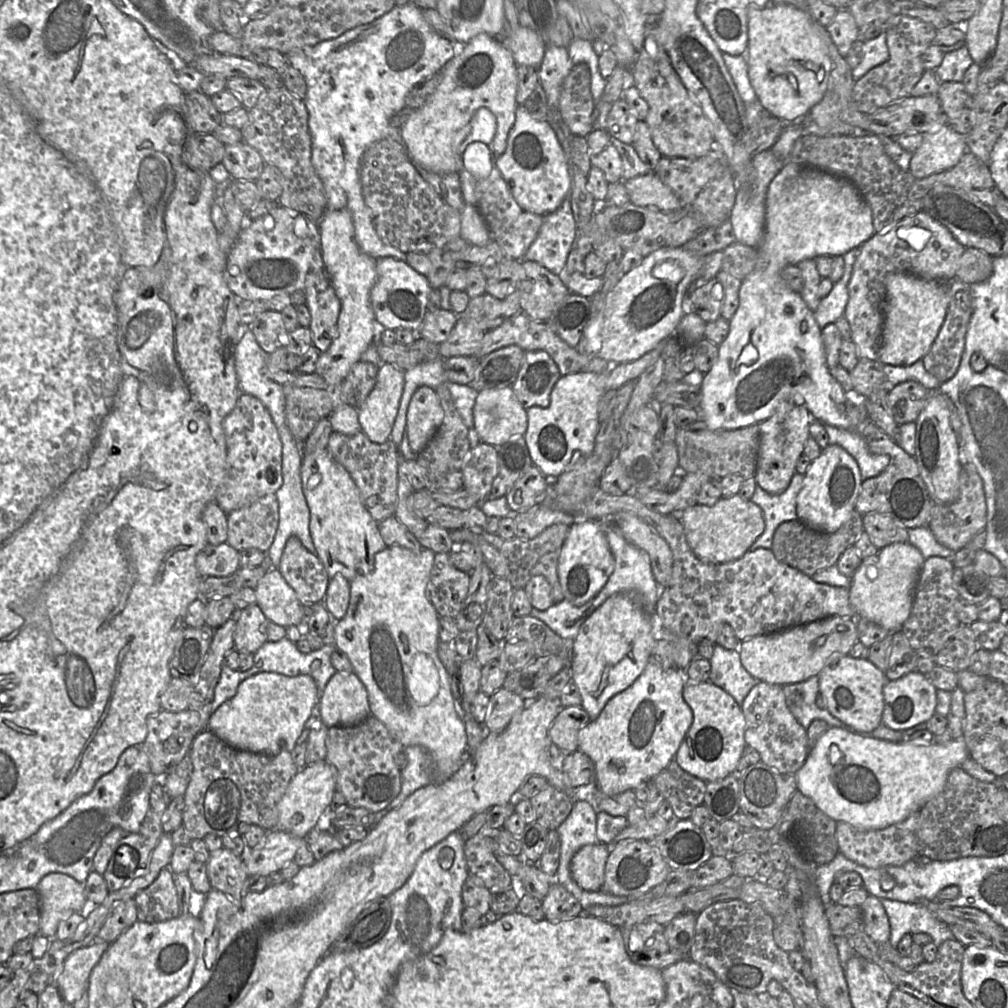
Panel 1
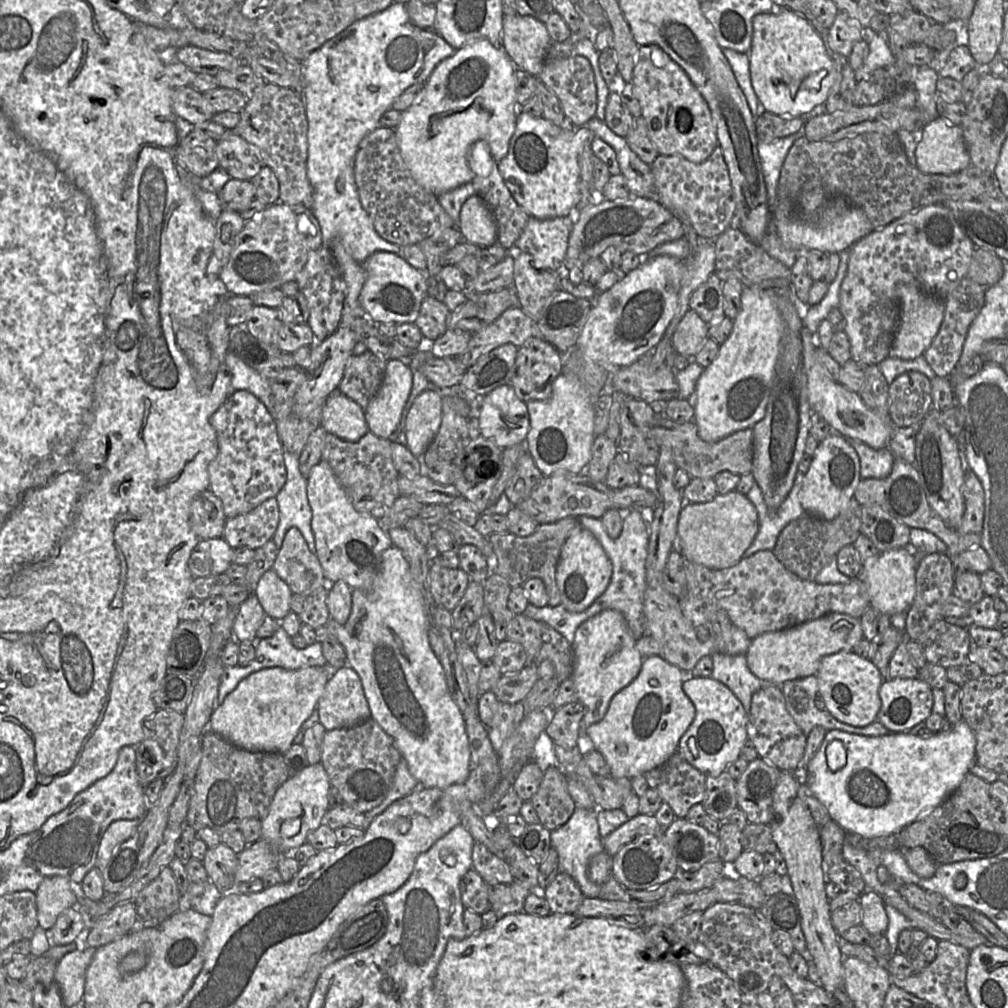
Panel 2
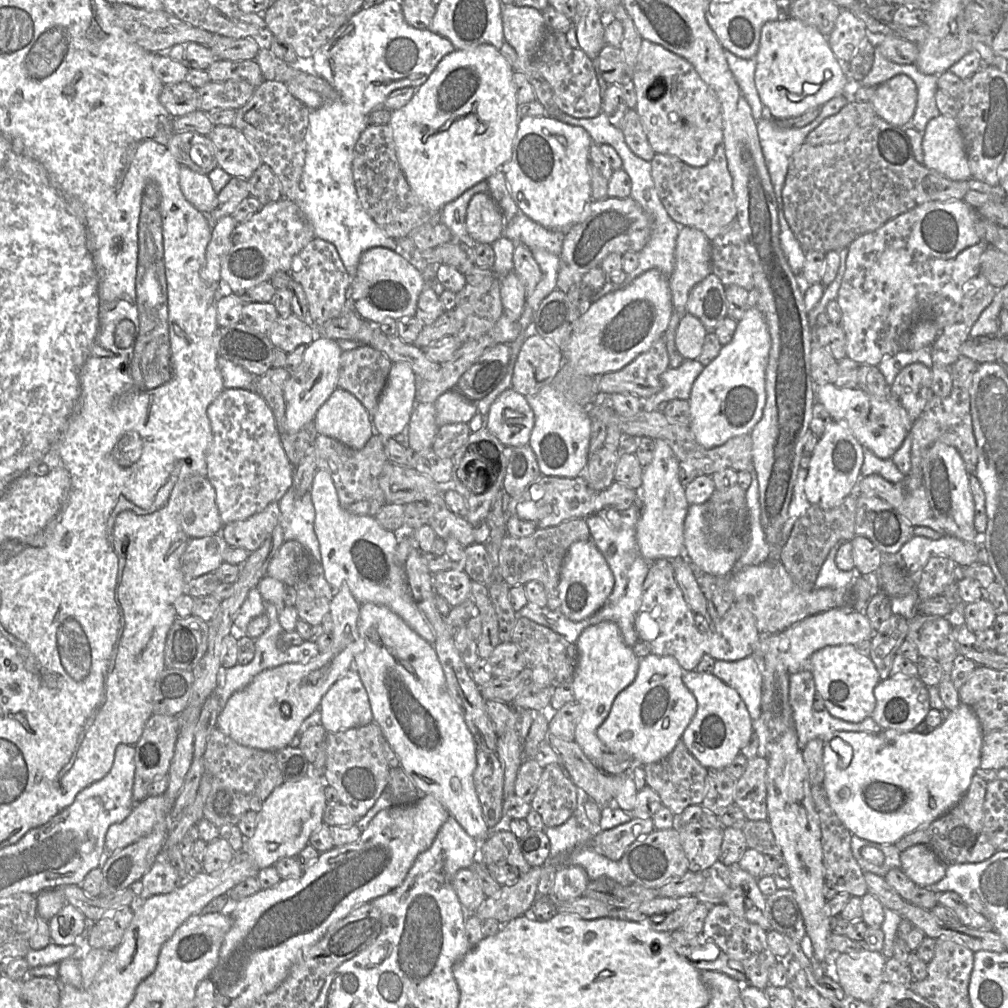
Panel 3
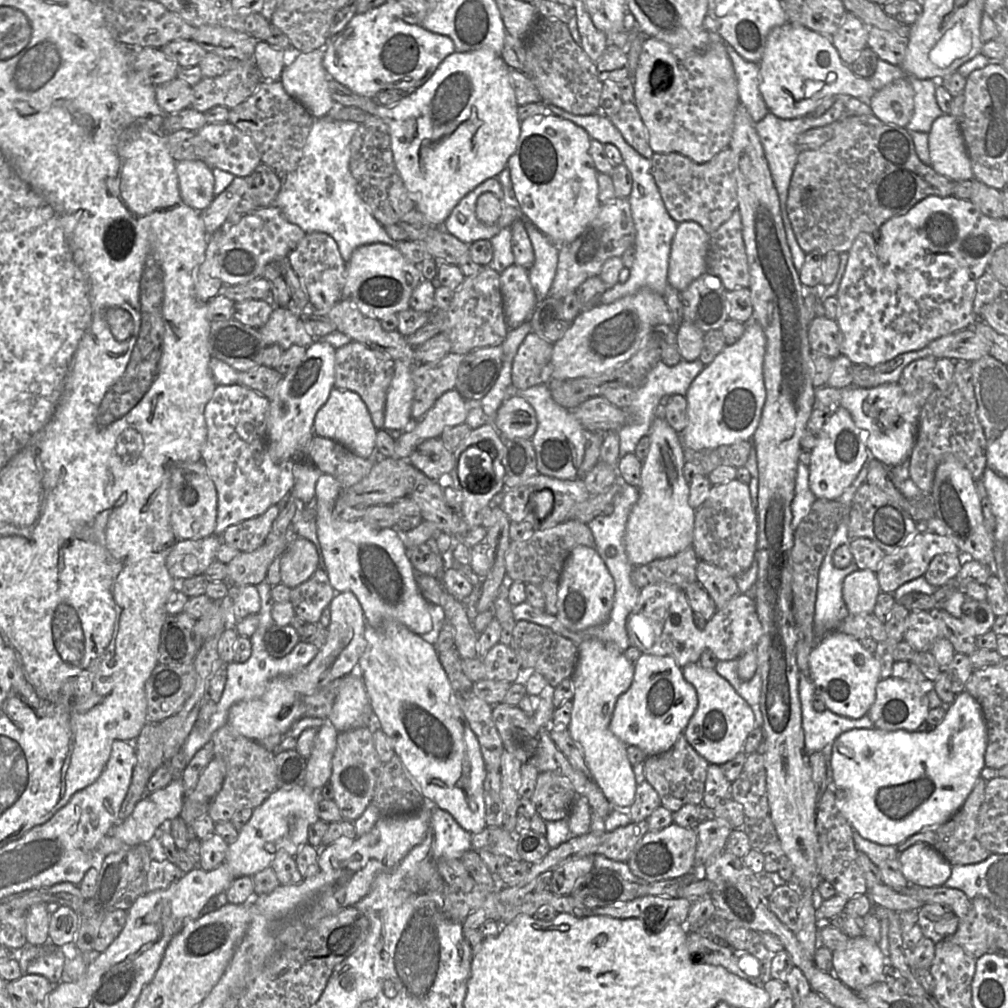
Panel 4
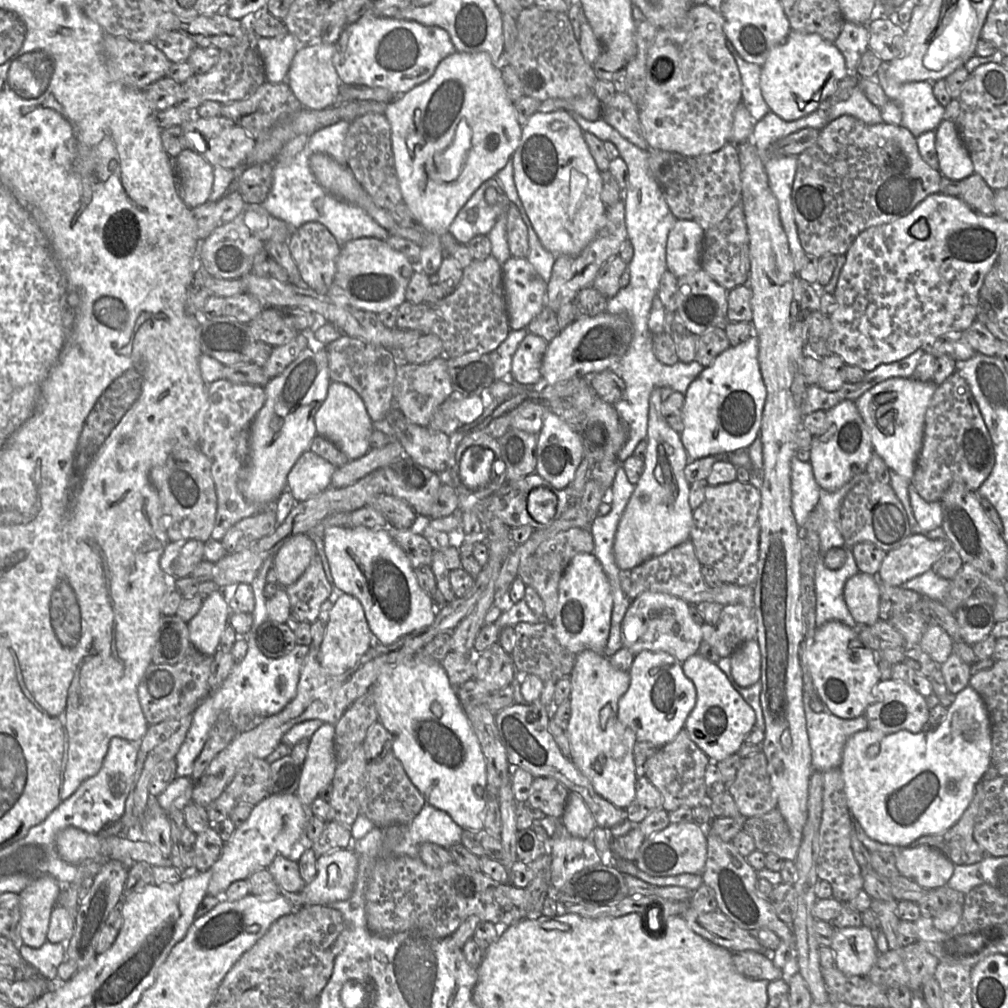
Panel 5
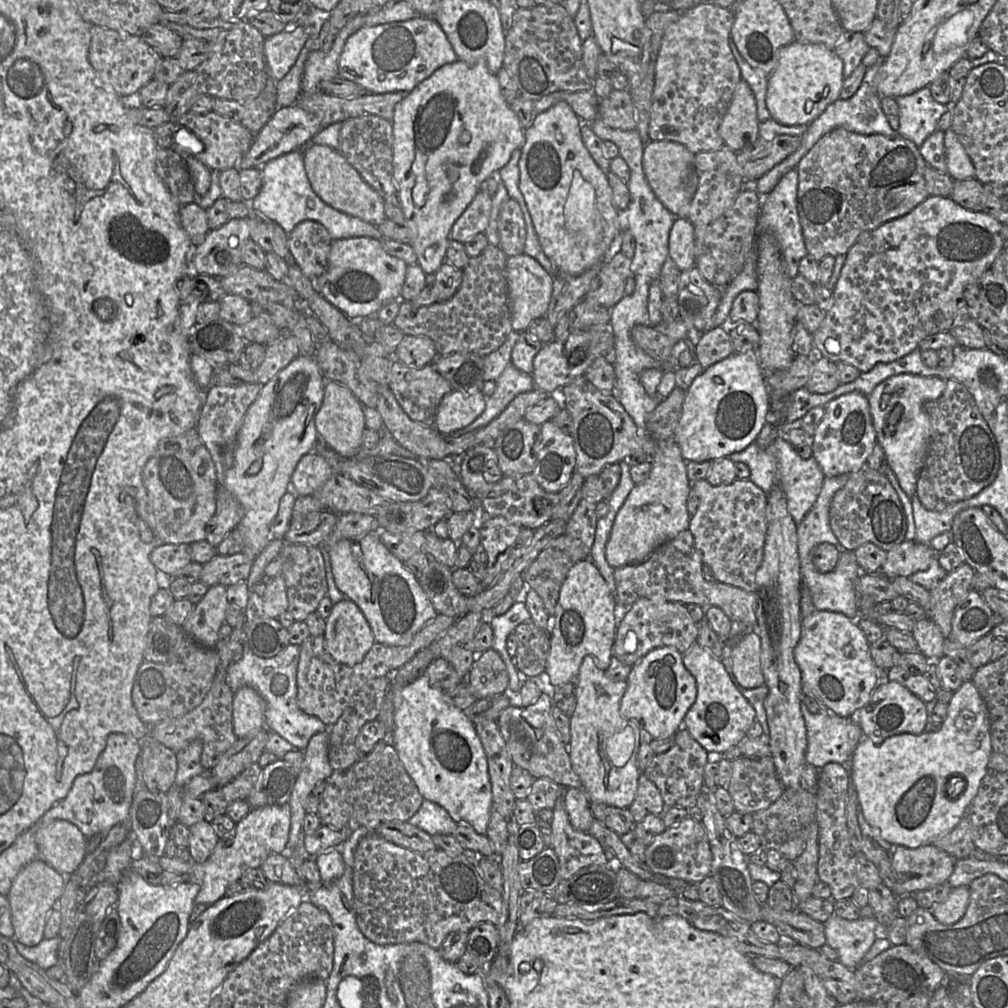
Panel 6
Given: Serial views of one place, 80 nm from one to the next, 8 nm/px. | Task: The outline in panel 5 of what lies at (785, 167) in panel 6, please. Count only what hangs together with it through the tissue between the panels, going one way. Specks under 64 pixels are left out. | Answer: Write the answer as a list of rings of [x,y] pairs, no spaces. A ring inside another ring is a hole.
[[[859,86],[853,89],[847,100],[836,102],[827,110],[828,122],[843,115],[853,116],[870,125],[883,123],[880,108],[869,101]]]

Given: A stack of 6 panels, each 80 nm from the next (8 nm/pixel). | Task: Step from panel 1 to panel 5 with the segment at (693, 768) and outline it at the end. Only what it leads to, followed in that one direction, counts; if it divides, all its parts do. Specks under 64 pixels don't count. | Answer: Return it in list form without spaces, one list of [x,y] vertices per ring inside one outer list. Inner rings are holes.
[[[699,653],[682,663],[684,674],[693,682],[697,692],[696,704],[685,722],[685,728],[693,742],[711,759],[719,762],[737,754],[745,737],[756,722],[753,708],[738,693],[725,673],[716,663]]]

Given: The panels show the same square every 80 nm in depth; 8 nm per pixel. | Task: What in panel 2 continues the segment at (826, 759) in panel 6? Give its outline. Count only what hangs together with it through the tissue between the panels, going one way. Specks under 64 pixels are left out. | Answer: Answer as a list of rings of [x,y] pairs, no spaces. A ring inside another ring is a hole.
[[[816,675],[788,680],[780,688],[785,697],[787,711],[806,737],[815,726],[822,726],[827,731],[841,730],[864,736],[882,736],[891,733],[879,721],[874,721],[865,727],[855,727],[837,720],[826,709],[819,710],[815,706],[818,694]]]

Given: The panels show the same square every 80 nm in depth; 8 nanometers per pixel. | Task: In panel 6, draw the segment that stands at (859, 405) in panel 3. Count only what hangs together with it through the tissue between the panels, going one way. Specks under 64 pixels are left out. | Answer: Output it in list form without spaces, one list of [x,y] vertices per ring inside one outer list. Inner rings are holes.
[[[902,373],[879,383],[867,396],[877,443],[883,448],[888,466],[895,473],[901,488],[912,497],[916,495],[917,480],[924,465],[931,425],[924,404],[939,398],[946,387],[942,378]]]

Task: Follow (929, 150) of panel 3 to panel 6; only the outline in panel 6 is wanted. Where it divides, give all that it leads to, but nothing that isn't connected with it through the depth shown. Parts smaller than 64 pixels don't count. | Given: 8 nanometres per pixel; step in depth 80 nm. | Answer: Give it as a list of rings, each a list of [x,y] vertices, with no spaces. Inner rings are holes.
[[[947,129],[944,135],[947,174],[954,180],[966,180],[975,177],[973,162],[959,141],[956,133]]]

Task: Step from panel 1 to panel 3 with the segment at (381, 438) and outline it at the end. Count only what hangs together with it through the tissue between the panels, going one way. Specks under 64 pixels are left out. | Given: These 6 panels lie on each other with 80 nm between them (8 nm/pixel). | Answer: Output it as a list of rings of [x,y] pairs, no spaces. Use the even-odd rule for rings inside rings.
[[[392,363],[387,383],[372,417],[376,433],[384,438],[393,438],[406,431],[416,406],[418,379],[408,363]]]

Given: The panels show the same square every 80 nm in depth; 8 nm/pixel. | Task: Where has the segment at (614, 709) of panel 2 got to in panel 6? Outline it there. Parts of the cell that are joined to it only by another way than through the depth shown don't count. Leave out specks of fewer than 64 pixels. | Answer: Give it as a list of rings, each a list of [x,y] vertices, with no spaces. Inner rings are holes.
[[[669,646],[651,650],[633,665],[627,684],[620,701],[620,714],[653,739],[675,735],[683,726],[684,717],[697,697],[696,680],[685,668],[683,655]]]

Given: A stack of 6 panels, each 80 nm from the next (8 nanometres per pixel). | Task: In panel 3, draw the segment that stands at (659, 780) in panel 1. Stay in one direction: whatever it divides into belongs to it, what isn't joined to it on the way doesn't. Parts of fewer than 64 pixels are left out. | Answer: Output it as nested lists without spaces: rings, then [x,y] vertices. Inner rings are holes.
[[[682,740],[663,759],[642,766],[646,785],[658,793],[662,804],[674,815],[679,816],[689,805],[701,805],[706,794],[708,770],[689,752]]]

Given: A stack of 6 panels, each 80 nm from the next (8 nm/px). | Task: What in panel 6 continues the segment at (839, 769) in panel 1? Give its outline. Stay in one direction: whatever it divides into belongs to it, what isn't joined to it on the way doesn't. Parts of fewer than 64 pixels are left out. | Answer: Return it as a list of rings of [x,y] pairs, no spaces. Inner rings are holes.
[[[966,680],[953,693],[940,730],[914,735],[901,733],[876,743],[863,737],[849,763],[849,774],[867,822],[879,829],[883,839],[892,845],[917,848],[954,829],[978,793],[987,774],[992,753],[988,708],[971,680]]]

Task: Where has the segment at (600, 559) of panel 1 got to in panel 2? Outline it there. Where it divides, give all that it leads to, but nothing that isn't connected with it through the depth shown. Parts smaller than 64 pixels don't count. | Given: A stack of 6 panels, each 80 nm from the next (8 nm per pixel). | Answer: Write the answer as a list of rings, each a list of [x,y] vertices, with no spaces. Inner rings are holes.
[[[585,527],[574,530],[561,549],[556,569],[562,604],[573,612],[584,611],[607,589],[612,573],[612,563],[593,533]]]

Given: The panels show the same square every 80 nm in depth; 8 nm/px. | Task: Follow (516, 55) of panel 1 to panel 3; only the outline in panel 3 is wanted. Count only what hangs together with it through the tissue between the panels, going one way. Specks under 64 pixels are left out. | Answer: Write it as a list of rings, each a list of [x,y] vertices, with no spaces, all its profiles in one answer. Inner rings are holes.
[[[502,4],[505,42],[523,58],[534,59],[547,32],[543,13],[533,7]]]

